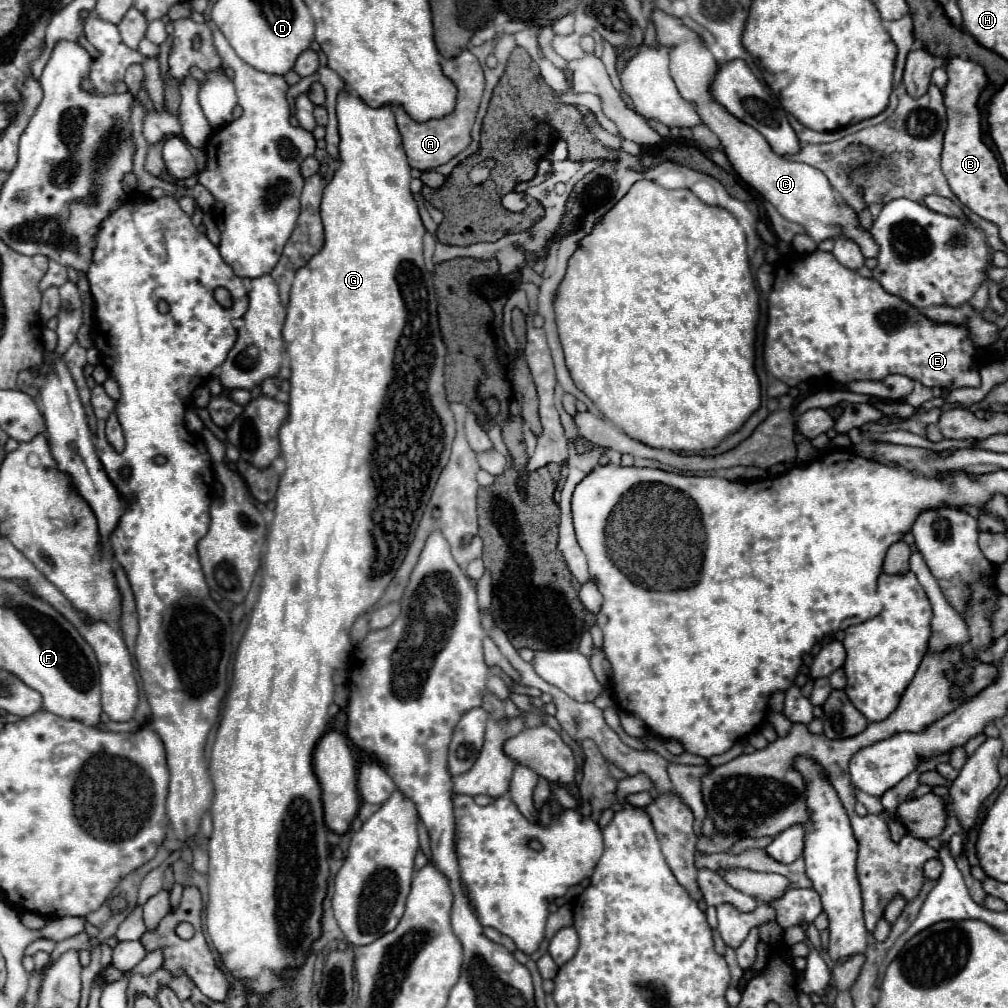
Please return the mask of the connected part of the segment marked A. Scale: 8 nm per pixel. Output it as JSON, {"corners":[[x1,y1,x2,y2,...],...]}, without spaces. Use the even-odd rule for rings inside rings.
{"corners":[[462,51,458,57,446,59,440,65,442,65,442,73,458,89,456,109,450,115,418,123,400,105,392,107,400,135,402,135,402,141,404,141,408,163,410,163,410,167,420,169,420,171,430,171,430,169,436,169,436,167,448,163,450,159,454,159,458,153,462,153,472,143,470,131,472,131,472,125,476,121,476,113,478,113,482,91,484,91,484,71,482,71,478,59,470,51]]}

